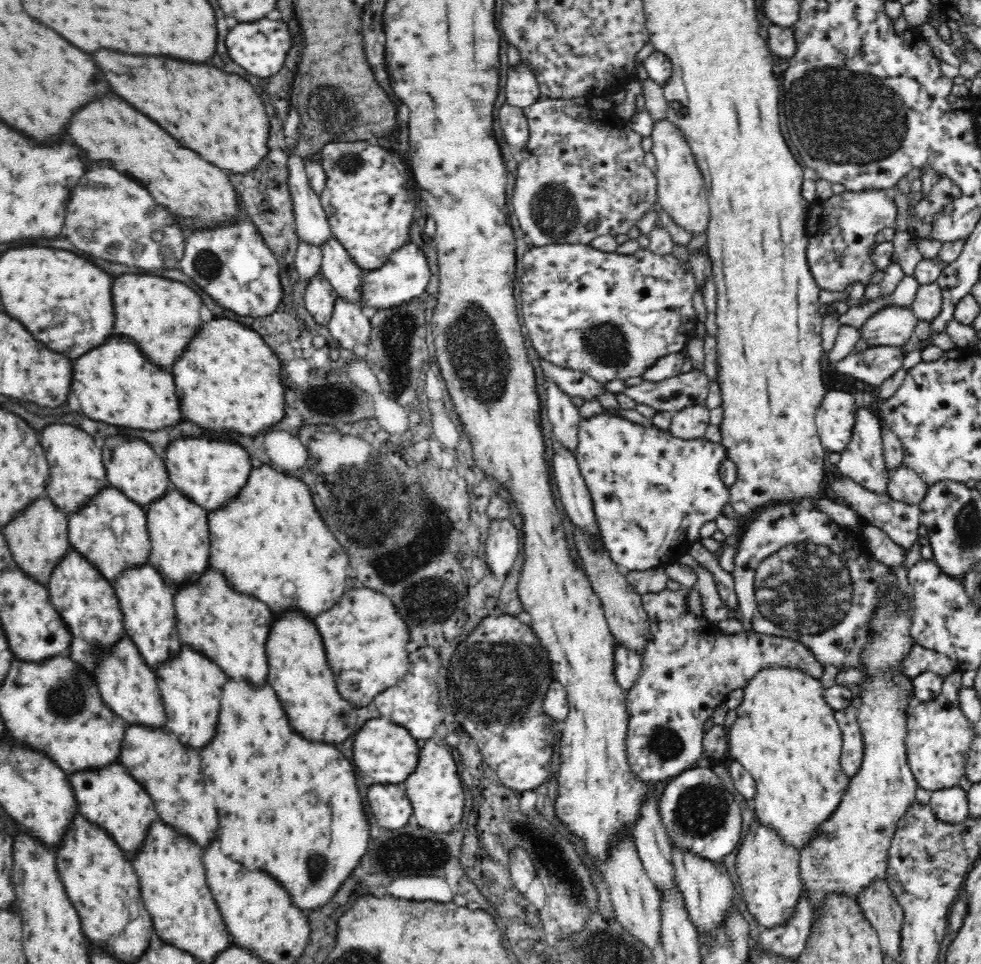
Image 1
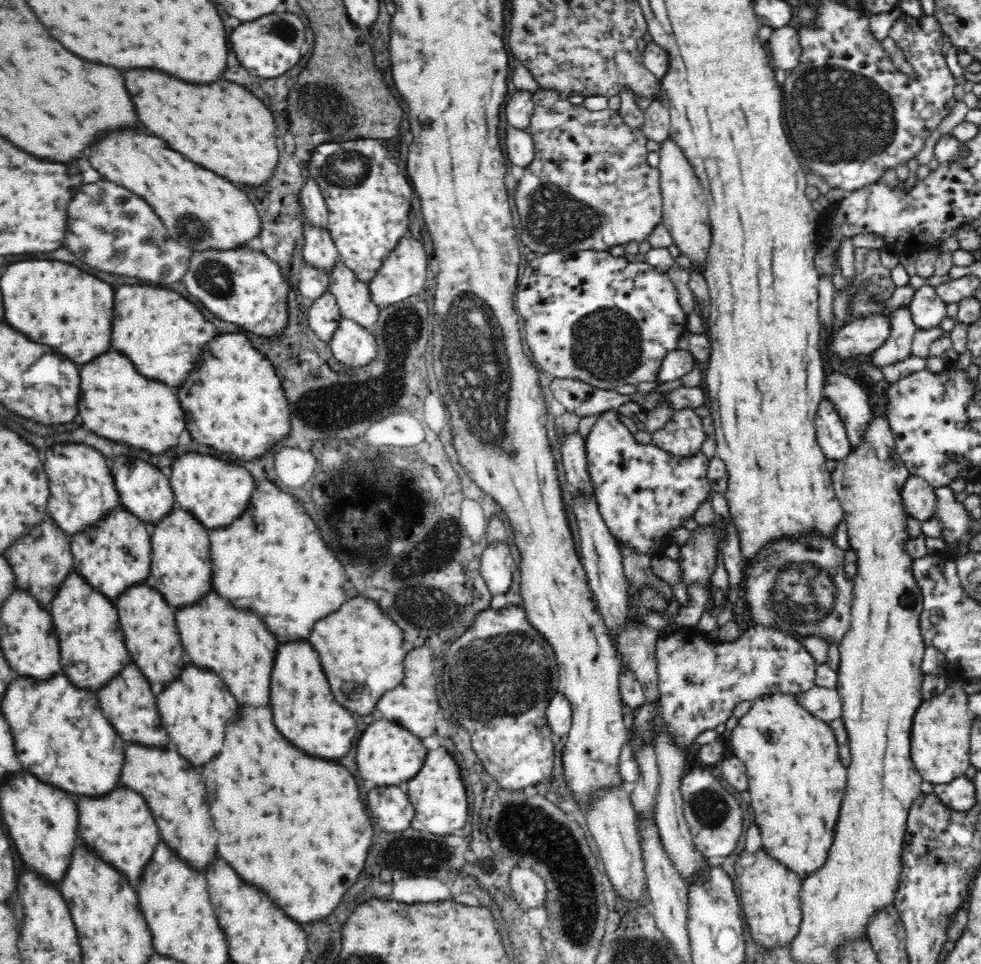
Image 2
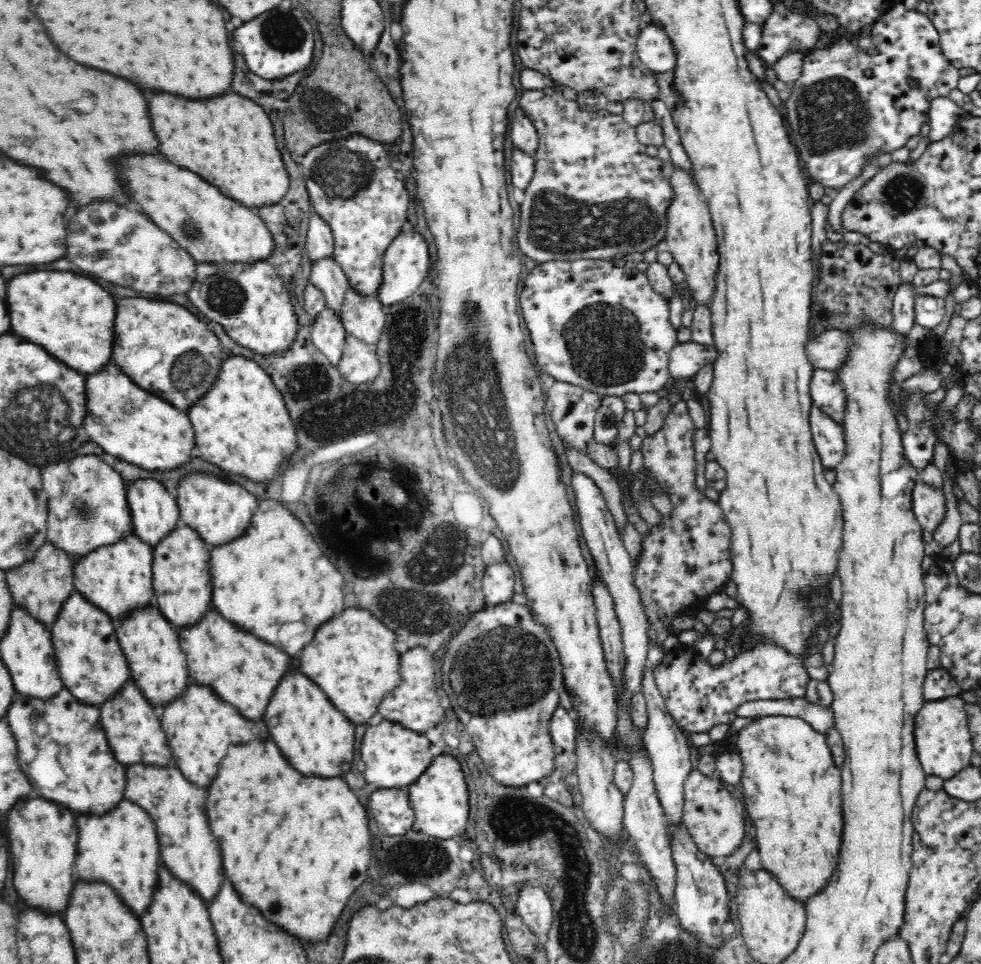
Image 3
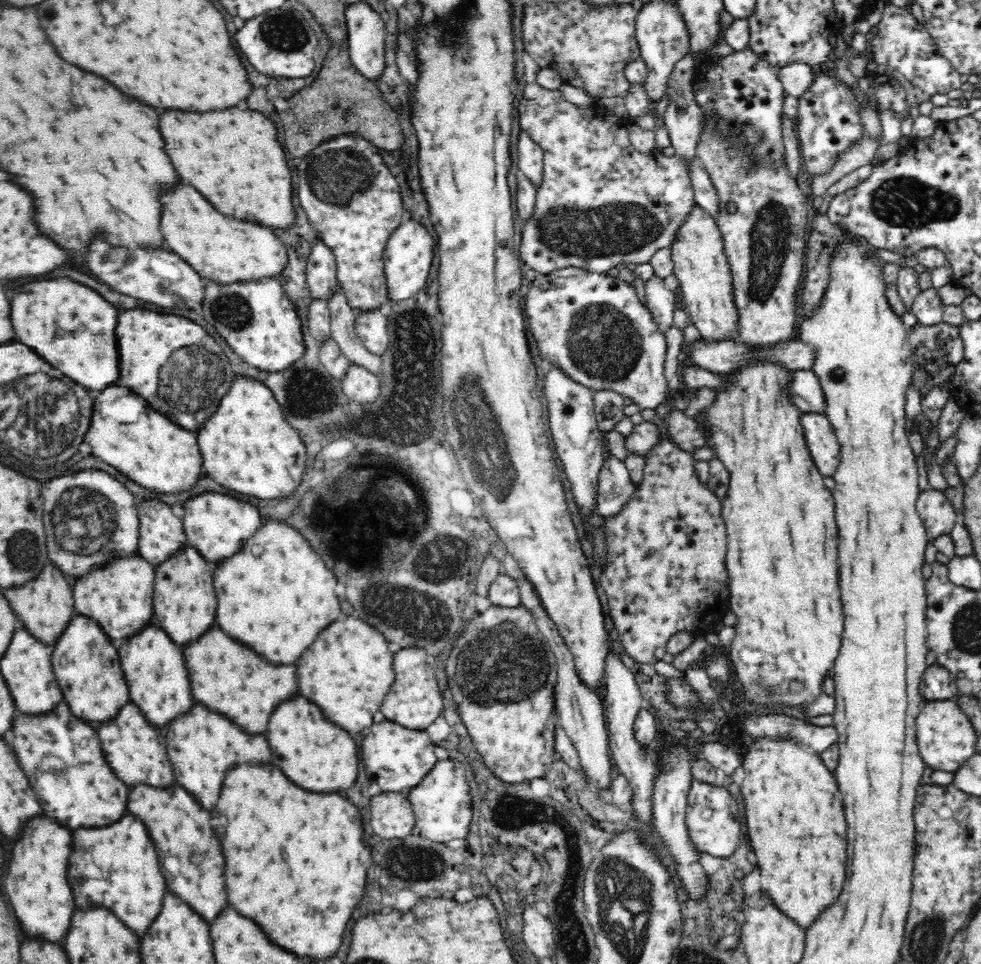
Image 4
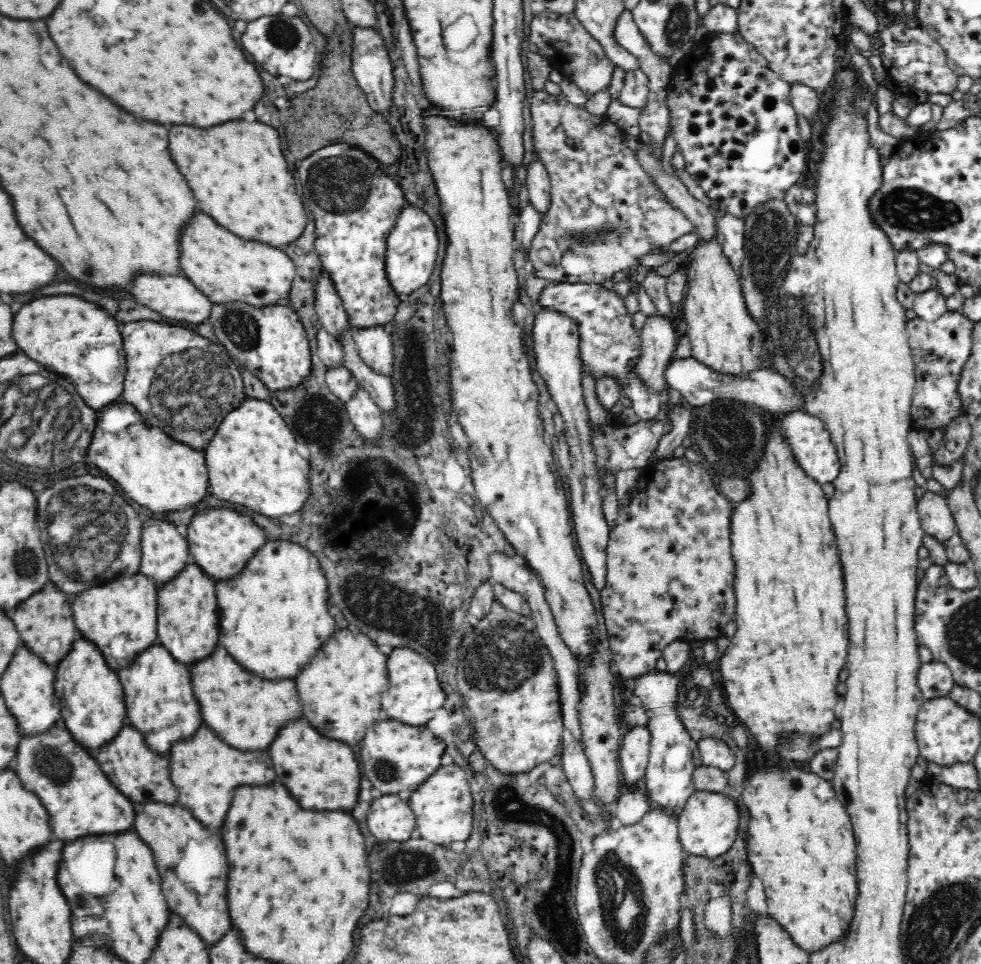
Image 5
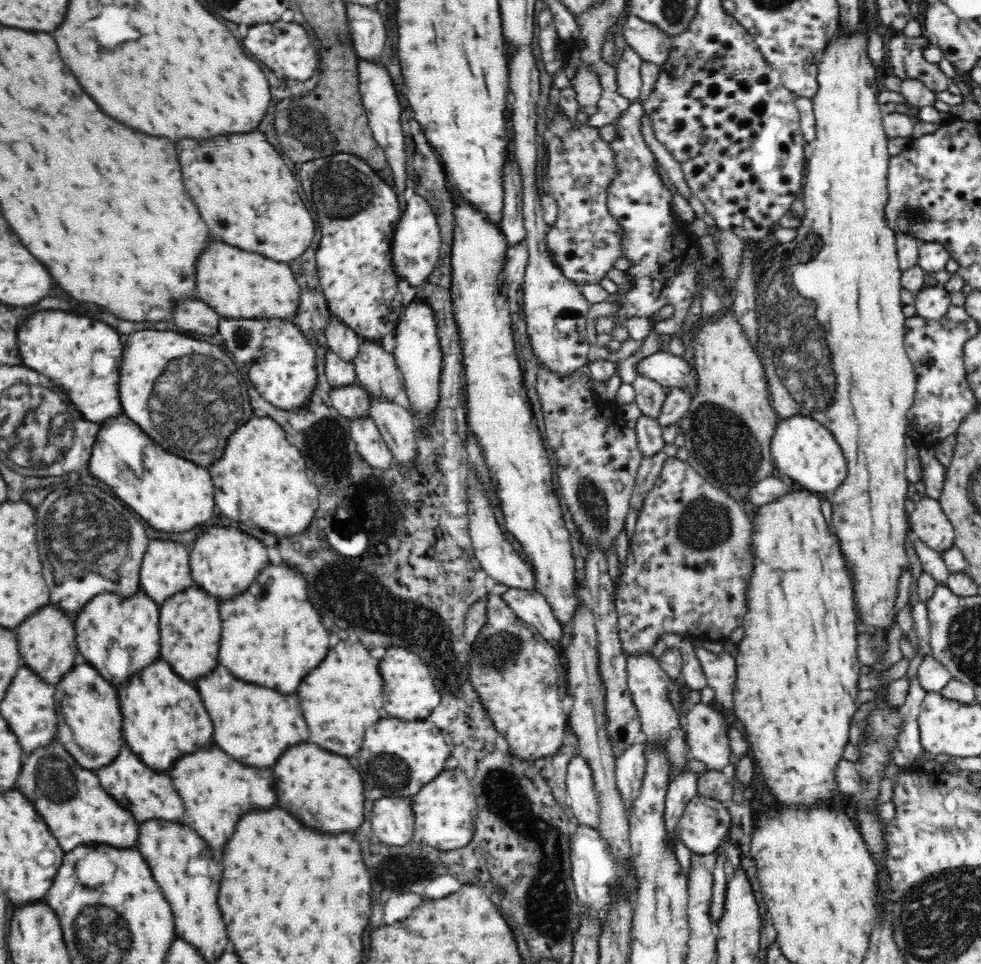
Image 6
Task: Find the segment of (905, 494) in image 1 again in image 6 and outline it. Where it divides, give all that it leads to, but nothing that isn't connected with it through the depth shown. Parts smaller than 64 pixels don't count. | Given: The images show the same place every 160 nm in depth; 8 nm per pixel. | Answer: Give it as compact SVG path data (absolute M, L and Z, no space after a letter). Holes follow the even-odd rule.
M923 496L909 514L911 532L928 548L943 553L955 544L952 523L944 515L937 499Z

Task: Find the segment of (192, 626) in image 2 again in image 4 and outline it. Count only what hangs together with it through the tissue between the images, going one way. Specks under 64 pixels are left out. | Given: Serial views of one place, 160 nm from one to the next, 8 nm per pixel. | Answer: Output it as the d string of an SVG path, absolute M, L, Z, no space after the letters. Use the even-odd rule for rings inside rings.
M212 628L200 638L200 642L185 646L183 650L194 698L208 706L212 712L226 716L236 726L244 726L244 732L266 732L268 718L274 712L274 708L280 702L290 700L298 694L296 666L266 664L252 650L238 646L218 628Z

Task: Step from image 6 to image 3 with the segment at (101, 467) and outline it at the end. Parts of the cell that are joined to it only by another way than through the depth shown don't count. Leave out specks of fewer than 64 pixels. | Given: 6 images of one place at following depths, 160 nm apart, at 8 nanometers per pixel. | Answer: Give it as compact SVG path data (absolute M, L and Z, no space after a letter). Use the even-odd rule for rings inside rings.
M108 364L100 374L86 378L88 412L84 420L86 434L106 454L126 461L143 471L167 473L188 464L195 446L195 432L189 416L140 390L118 366Z

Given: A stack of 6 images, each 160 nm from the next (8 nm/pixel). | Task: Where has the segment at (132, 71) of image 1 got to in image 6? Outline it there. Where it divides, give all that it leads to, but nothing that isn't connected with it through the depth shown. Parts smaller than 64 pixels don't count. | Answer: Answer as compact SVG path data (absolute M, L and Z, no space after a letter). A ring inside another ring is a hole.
M262 132L212 138L204 140L202 144L196 140L182 140L178 142L178 148L184 186L190 192L196 208L214 237L237 249L260 254L280 263L290 264L306 252L316 232L314 218L300 200L300 188L296 186L292 170L282 162L280 154L266 142Z

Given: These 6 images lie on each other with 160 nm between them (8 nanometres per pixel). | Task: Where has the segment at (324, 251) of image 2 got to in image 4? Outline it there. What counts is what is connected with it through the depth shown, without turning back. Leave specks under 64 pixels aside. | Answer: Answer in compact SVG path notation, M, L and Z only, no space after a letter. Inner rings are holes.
M340 288L327 300L331 316L331 338L335 340L344 357L358 368L366 368L380 377L383 373L381 356L371 354L358 339L355 331L355 318L358 310L348 305Z

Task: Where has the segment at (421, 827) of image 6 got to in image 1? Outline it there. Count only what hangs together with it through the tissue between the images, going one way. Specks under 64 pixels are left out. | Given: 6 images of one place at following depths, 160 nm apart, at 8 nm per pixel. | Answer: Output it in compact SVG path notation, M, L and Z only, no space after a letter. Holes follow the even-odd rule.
M428 740L420 750L420 762L416 772L406 780L406 794L414 806L414 818L422 828L428 828L436 834L452 832L452 826L462 820L464 812L463 780L461 770L456 770L456 762L446 746L438 746Z

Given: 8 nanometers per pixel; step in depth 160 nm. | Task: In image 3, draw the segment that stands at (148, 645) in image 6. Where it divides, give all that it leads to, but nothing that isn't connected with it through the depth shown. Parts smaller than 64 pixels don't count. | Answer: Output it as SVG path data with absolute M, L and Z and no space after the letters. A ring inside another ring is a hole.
M132 533L116 544L94 549L75 561L73 584L75 591L78 591L86 601L104 611L112 622L116 623L136 609L154 605L152 567L152 547Z

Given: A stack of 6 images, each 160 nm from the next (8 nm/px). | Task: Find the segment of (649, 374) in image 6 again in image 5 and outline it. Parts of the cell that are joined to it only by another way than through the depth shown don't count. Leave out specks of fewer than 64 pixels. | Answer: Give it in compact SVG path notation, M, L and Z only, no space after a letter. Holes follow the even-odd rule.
M691 356L690 358L674 358L671 362L668 362L664 377L667 386L678 390L682 395L682 399L694 407L711 404L720 398L728 398L748 403L760 410L768 410L771 413L788 414L798 411L803 404L802 391L796 391L796 386L792 381L788 381L773 370L765 368L748 374L746 378L734 378L709 370L708 366L697 362Z

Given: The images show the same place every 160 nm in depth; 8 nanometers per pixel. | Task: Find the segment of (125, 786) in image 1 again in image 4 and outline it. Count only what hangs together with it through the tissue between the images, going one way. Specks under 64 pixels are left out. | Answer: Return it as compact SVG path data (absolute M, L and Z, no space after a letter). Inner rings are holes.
M124 816L112 826L84 828L74 830L72 834L74 850L68 858L70 866L67 868L67 879L74 892L75 908L108 908L138 938L142 938L156 920L162 908L162 898L166 894L164 876L160 874L158 866L158 854L146 826L134 816ZM84 898L88 898L92 906L84 906Z

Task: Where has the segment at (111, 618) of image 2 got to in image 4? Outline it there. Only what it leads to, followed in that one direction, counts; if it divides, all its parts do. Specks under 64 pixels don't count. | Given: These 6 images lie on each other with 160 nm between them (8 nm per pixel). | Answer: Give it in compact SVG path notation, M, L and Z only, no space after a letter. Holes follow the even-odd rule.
M75 614L63 635L55 642L51 657L56 682L63 694L63 700L68 703L70 713L88 723L88 725L96 727L100 723L111 721L116 718L120 709L130 702L128 685L124 678L124 671L120 666L117 645L110 641L102 627L96 621L92 621L91 618Z

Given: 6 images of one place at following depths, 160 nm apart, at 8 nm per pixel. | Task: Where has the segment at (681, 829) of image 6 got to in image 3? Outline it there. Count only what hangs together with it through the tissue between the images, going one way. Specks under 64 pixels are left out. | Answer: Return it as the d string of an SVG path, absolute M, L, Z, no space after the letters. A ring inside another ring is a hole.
M697 768L693 769L684 783L683 797L683 822L704 855L710 858L727 857L741 847L746 834L744 818L736 810L736 799L717 776L709 777Z

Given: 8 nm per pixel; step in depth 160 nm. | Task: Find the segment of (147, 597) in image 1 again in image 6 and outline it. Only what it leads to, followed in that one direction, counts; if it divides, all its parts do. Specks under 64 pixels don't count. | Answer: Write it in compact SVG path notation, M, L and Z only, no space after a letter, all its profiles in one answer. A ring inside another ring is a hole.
M160 658L117 688L124 743L156 773L167 774L166 770L182 756L194 754L212 742L212 722L192 686Z

